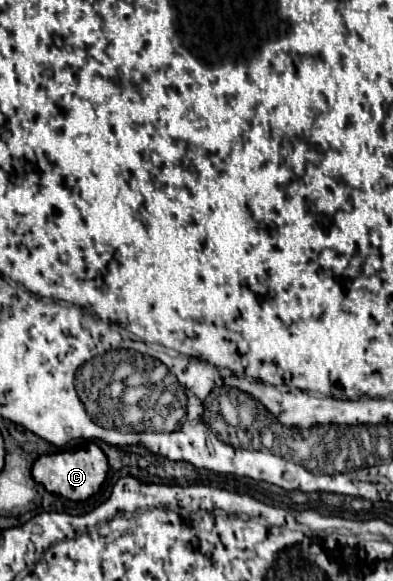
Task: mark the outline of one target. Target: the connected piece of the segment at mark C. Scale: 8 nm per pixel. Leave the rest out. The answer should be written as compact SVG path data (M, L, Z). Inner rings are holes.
M88 443L80 449L66 449L60 453L42 455L42 457L38 457L38 461L32 467L32 477L40 485L44 485L46 491L62 495L72 501L84 501L90 495L94 495L100 489L100 485L104 483L106 473L108 473L108 459L96 443Z

